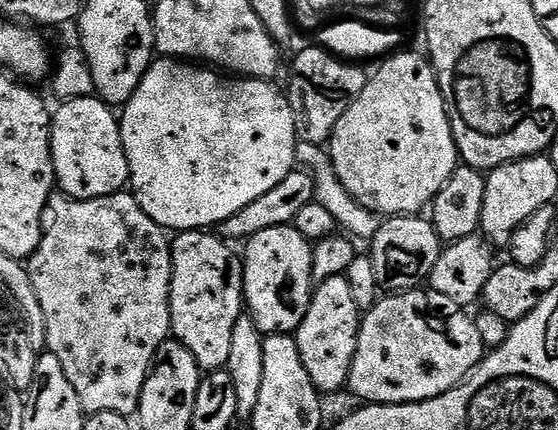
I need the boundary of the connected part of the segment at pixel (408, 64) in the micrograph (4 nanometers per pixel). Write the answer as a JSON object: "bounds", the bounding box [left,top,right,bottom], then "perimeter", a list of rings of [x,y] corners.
{"bounds":[329,52,461,215],"perimeter":[[[403,52],[388,56],[380,64],[384,65],[370,74],[365,91],[341,115],[341,123],[337,123],[329,142],[331,162],[337,179],[341,179],[341,187],[357,203],[380,215],[415,215],[426,210],[461,164],[434,67],[422,52]]]}

